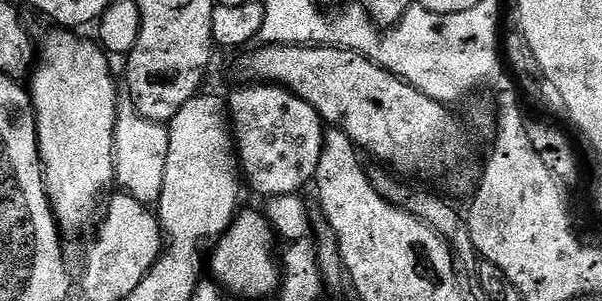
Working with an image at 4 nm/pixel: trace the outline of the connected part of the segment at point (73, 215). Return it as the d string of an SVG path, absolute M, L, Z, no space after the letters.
M55 28L52 29L52 34L48 36L47 39L44 40L43 46L41 42L41 49L38 51L37 54L37 61L29 75L29 83L31 82L31 86L29 85L29 93L31 96L31 104L35 107L35 123L37 124L37 128L39 129L39 155L41 156L41 160L43 161L43 177L47 179L47 192L51 195L51 210L55 214L55 221L59 224L60 231L66 232L67 230L71 234L75 234L78 230L83 230L86 228L87 225L90 224L91 221L94 223L96 221L95 218L95 209L99 206L99 197L102 196L103 193L106 192L110 186L113 186L115 182L115 125L117 124L117 120L119 119L119 111L121 109L121 103L119 103L119 90L115 87L115 78L111 75L111 62L112 59L108 57L105 53L103 47L99 44L96 44L94 41L92 43L87 38L78 38L78 33L72 32L70 29L67 28Z

